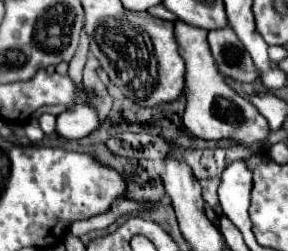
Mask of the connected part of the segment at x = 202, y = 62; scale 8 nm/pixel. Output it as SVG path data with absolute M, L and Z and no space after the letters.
M175 21L175 37L179 43L179 53L187 65L185 89L183 89L183 97L187 103L183 113L185 127L199 139L205 139L205 141L231 139L247 147L253 155L259 155L271 131L267 125L267 119L263 119L261 113L245 97L235 93L225 83L225 77L219 73L215 59L211 57L211 49L207 45L207 31L199 27L191 27L183 21Z

